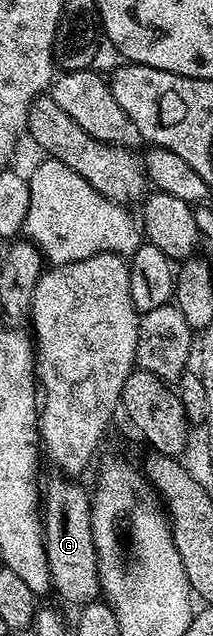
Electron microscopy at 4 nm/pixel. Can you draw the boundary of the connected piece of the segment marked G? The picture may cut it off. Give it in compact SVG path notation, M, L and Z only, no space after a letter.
M55 475L42 489L42 518L46 561L52 576L51 588L66 602L83 607L101 594L97 553L93 541L91 496L75 480Z

